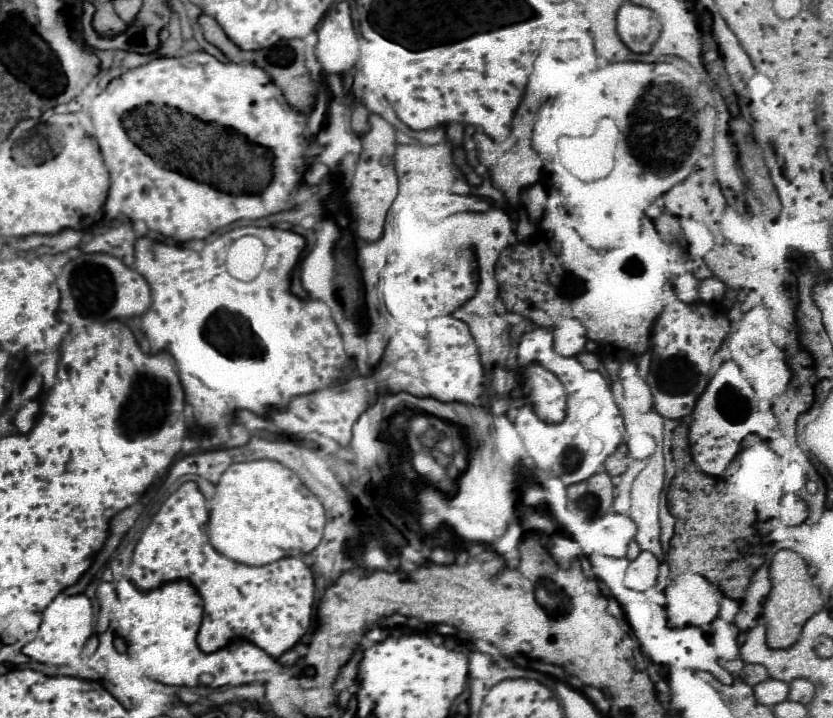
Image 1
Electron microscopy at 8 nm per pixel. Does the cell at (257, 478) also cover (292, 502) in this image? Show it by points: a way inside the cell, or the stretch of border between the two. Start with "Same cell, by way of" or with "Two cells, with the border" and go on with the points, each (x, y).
Same cell, by way of (279, 485)

